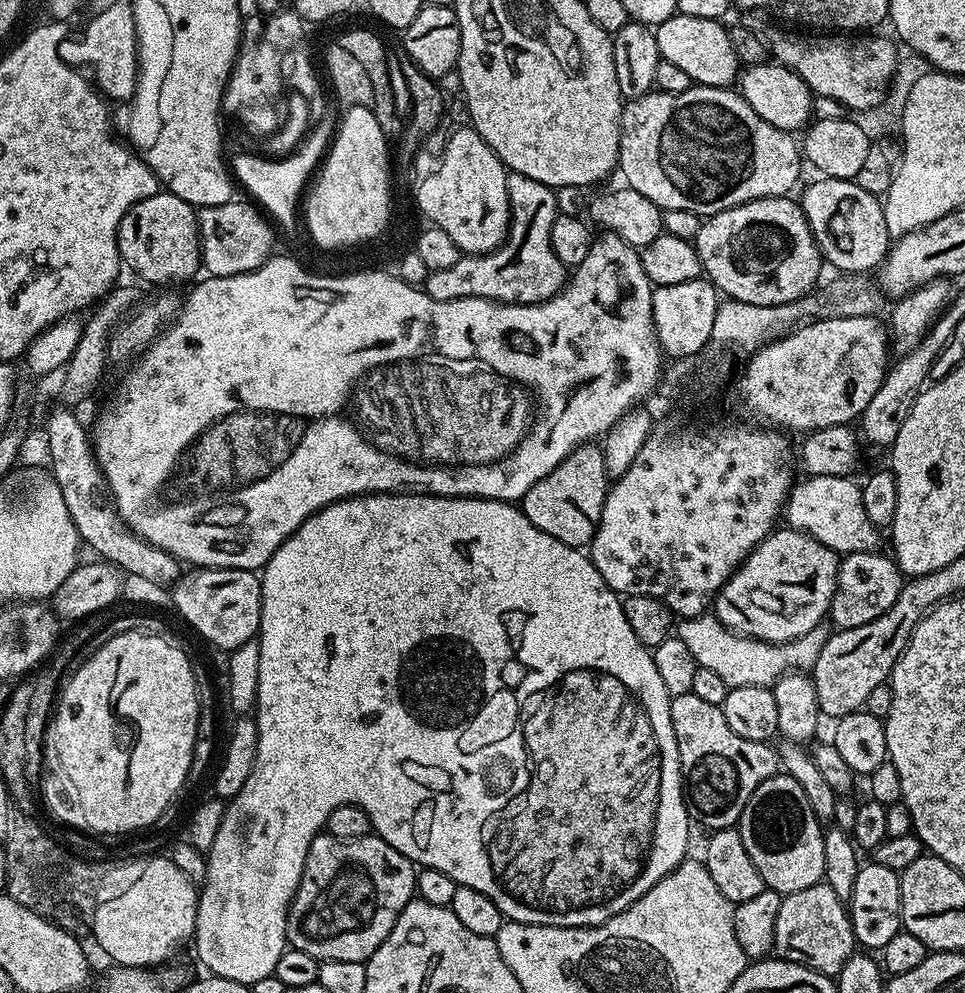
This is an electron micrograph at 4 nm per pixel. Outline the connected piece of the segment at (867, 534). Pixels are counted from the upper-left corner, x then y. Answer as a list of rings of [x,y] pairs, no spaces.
[[[809,476],[801,481],[801,484],[799,481],[788,493],[788,503],[784,506],[782,516],[787,527],[797,528],[800,532],[810,534],[824,546],[833,548],[838,554],[874,552],[881,547],[881,529],[877,528],[875,522],[868,516],[866,506],[862,502],[862,490],[857,481],[852,481],[848,476]]]

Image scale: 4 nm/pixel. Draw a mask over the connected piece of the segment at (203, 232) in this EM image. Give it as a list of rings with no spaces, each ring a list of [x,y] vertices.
[[[233,198],[218,206],[199,209],[200,258],[208,276],[237,276],[253,272],[273,255],[273,225],[255,203],[249,203]]]

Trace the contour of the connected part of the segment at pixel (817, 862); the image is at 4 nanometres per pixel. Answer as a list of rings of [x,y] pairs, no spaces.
[[[777,774],[766,778],[750,794],[750,802],[746,802],[744,813],[740,815],[738,827],[742,834],[742,843],[746,845],[746,854],[754,858],[754,866],[758,866],[758,874],[762,874],[765,888],[772,888],[775,892],[787,894],[806,890],[806,886],[821,883],[824,878],[826,854],[824,853],[824,833],[822,822],[810,810],[810,801],[806,798],[806,790],[798,786],[798,782],[787,774]]]

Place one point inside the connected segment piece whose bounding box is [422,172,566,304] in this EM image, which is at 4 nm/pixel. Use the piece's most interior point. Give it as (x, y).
(524, 270)

